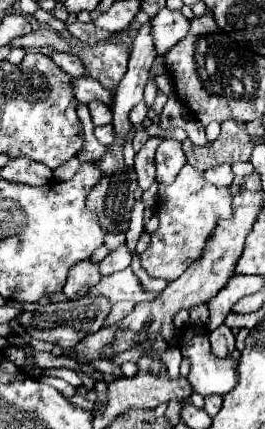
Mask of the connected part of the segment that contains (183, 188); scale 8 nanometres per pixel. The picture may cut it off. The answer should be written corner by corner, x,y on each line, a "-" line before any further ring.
186,164
186,168
180,170
178,180
174,180
172,184
160,184
158,200
160,224
140,258
142,268
150,276
172,282
202,256
202,250
218,222
228,220
232,216
232,194
230,188
220,188
216,184
206,182
204,172

